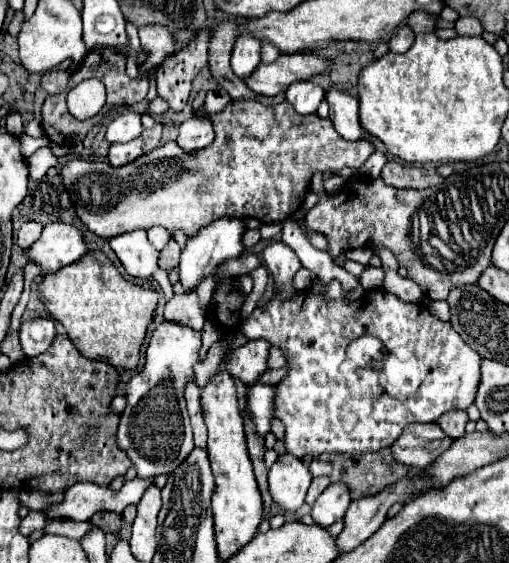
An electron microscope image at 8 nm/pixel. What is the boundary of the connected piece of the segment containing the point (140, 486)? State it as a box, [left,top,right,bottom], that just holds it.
[42,478,154,520]

